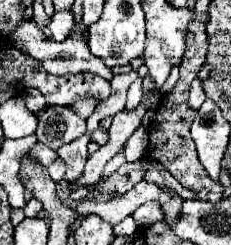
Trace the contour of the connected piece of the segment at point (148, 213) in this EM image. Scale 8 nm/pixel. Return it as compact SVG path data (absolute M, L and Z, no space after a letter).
M145 203L133 213L133 219L139 227L147 227L147 225L153 225L155 221L163 221L161 207L157 207L157 203Z

